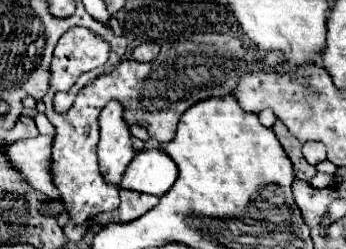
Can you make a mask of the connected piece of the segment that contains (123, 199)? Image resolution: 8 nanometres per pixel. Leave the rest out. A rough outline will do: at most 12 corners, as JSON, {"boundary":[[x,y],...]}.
{"boundary":[[120,190],[120,206],[98,214],[100,226],[132,222],[156,204],[156,196]]}

